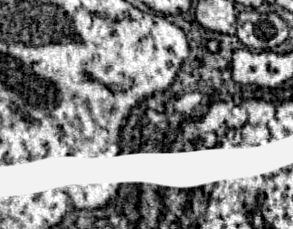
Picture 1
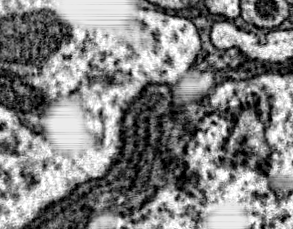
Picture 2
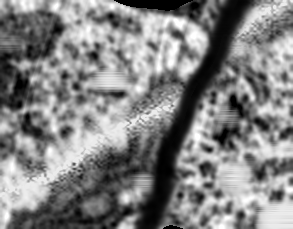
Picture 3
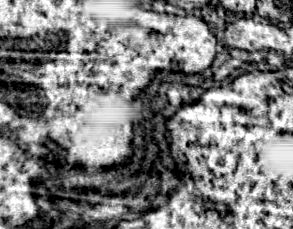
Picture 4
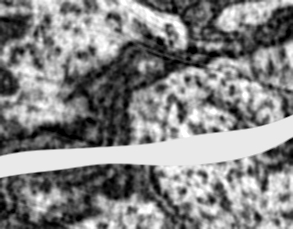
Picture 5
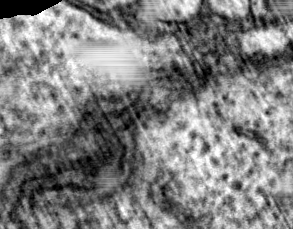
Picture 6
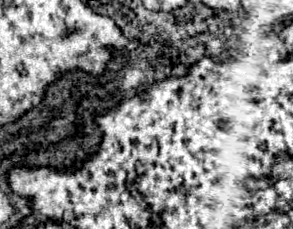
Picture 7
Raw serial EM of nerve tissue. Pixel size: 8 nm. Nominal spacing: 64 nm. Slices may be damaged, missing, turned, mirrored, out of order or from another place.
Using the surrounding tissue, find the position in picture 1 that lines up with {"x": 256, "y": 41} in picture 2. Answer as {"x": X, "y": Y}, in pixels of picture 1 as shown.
{"x": 251, "y": 57}

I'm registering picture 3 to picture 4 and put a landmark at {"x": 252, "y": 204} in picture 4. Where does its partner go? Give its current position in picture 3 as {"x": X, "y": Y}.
{"x": 209, "y": 180}

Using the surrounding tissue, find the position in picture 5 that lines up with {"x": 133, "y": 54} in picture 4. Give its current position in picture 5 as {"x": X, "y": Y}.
{"x": 111, "y": 29}

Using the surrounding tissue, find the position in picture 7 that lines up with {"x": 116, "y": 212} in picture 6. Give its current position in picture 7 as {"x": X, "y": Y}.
{"x": 90, "y": 198}

